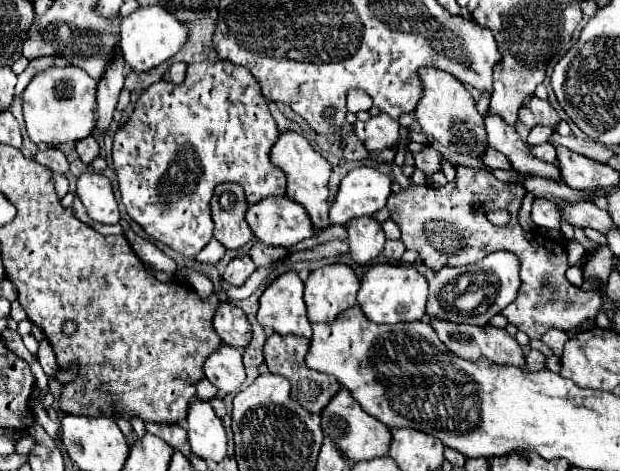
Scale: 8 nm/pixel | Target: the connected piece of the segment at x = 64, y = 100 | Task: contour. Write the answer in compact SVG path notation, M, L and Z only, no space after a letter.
M53 65L35 75L21 95L23 117L29 139L35 145L47 143L55 147L61 143L77 143L79 139L89 137L97 123L95 91L97 91L97 81L75 65L69 67Z

